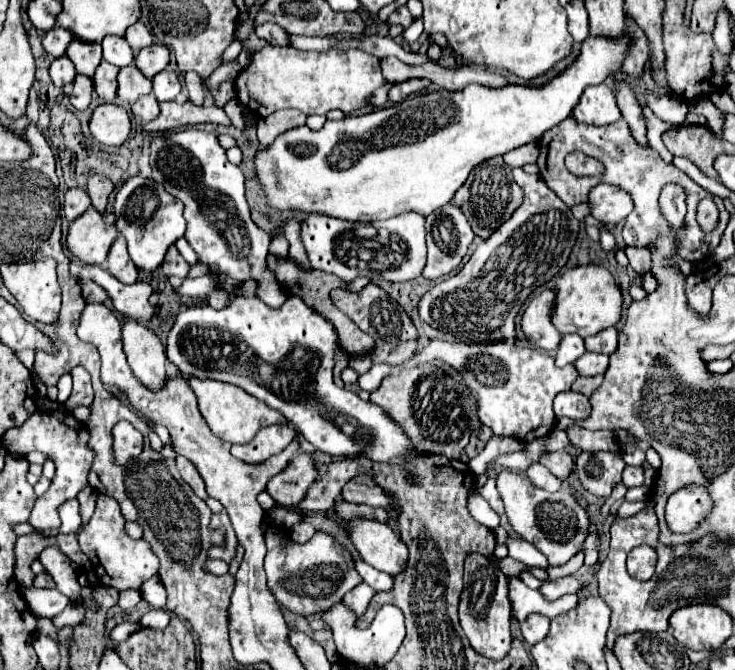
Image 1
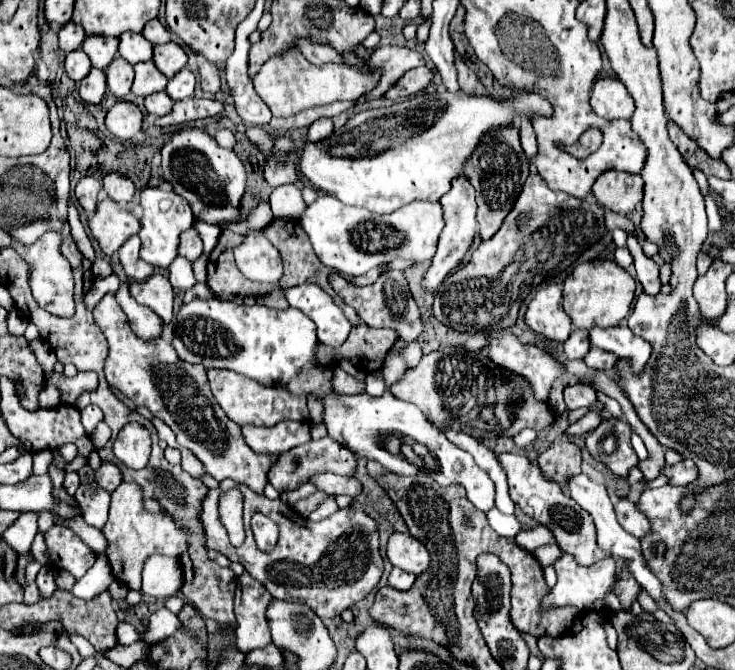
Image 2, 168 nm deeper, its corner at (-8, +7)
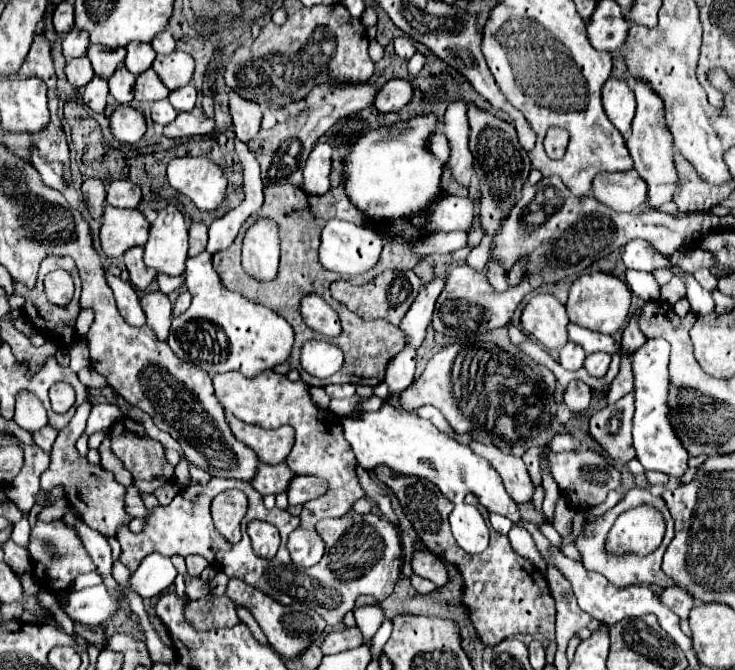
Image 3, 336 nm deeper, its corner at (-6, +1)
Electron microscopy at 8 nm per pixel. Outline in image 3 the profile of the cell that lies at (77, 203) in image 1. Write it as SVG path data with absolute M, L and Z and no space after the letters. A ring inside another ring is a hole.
M86 179L82 185L84 201L88 205L88 211L92 217L102 217L104 213L104 199L106 199L106 187L100 179Z

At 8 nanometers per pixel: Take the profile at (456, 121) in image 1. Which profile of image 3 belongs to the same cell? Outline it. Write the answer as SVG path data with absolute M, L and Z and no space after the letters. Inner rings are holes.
M418 115L392 127L364 133L344 159L346 195L368 217L392 219L426 209L440 193L442 161L426 151L426 137L436 129L434 115Z

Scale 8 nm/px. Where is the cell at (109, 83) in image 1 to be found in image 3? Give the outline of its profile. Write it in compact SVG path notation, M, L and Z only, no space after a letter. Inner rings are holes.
M120 63L116 73L108 79L110 83L110 93L118 103L130 103L134 99L134 83L136 77L132 73L128 73L128 69Z

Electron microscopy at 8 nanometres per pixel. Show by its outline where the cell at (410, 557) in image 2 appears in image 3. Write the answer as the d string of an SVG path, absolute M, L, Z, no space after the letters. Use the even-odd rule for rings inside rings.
M424 551L414 553L414 557L412 557L412 569L414 569L416 575L420 575L424 579L430 579L432 583L436 583L440 587L444 587L450 581L446 565L442 563L442 559L438 559L432 553L424 553Z

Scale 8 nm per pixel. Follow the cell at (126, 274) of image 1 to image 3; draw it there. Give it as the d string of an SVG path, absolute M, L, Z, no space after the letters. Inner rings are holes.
M132 247L124 253L124 263L126 263L126 269L130 273L130 283L138 289L138 291L144 291L148 289L148 285L154 281L156 277L156 271L146 267L144 261L142 261L142 255L144 255L144 249L142 247Z

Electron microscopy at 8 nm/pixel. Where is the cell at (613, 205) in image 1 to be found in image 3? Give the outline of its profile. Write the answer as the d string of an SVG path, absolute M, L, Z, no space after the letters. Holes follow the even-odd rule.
M636 169L622 173L598 173L592 181L594 197L614 211L636 211L648 199L648 187Z

